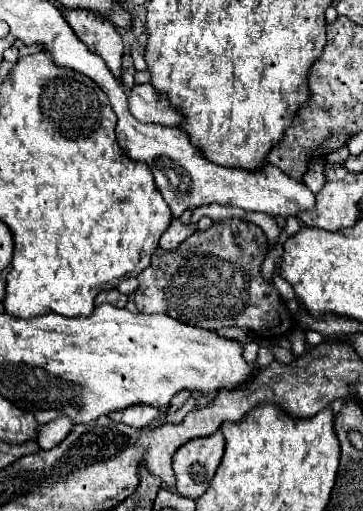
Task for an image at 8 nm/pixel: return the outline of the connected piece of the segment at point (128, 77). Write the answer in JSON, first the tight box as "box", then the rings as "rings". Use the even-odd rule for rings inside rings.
{"box":[122,53,136,89],"rings":[[[124,53],[124,57],[122,57],[122,85],[126,89],[134,87],[134,73],[136,73],[136,69],[132,65],[132,57],[128,53]]]}

